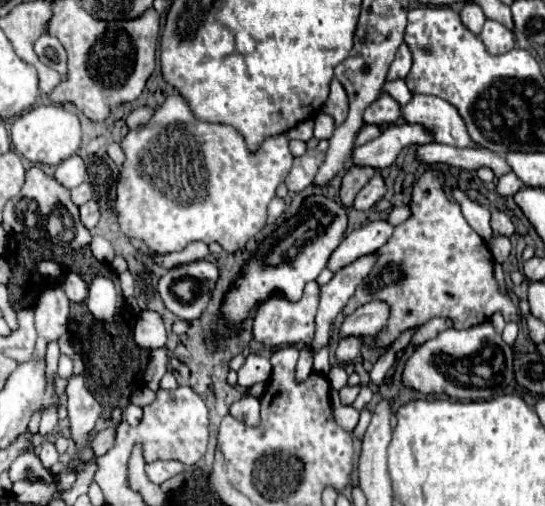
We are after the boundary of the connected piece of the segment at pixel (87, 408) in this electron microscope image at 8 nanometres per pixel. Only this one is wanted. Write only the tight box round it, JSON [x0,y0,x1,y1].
[66,375,102,449]

